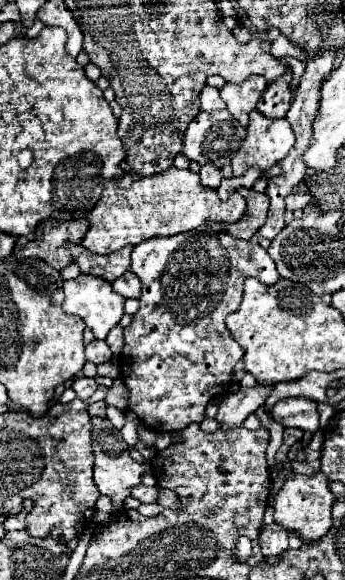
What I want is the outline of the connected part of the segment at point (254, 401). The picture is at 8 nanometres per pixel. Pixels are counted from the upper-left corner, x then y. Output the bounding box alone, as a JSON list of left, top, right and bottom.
[215,386,273,430]

